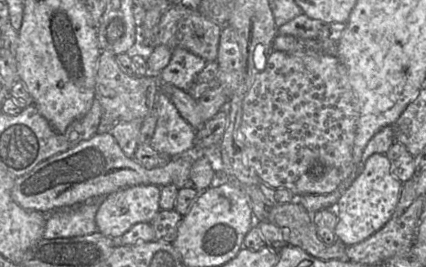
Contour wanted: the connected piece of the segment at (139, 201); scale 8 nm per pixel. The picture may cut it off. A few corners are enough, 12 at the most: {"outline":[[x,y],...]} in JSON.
{"outline":[[157,185],[104,196],[97,230],[119,240],[160,211]]}

